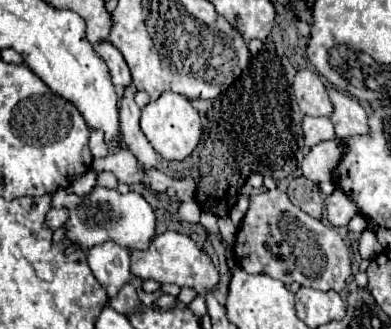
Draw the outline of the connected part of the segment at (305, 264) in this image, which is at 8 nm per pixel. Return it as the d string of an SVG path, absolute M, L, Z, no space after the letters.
M280 190L252 194L248 200L250 208L236 232L232 250L242 270L250 274L268 274L282 280L286 286L298 282L314 290L344 290L346 278L352 272L352 254L336 228L302 212L290 202L288 194Z

